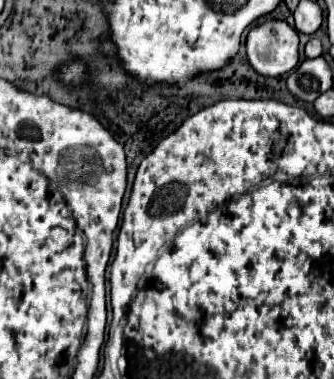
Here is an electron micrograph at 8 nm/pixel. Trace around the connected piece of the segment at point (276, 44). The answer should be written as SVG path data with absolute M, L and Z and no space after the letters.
M268 20L250 30L246 54L262 76L282 76L298 64L298 32L282 20Z

